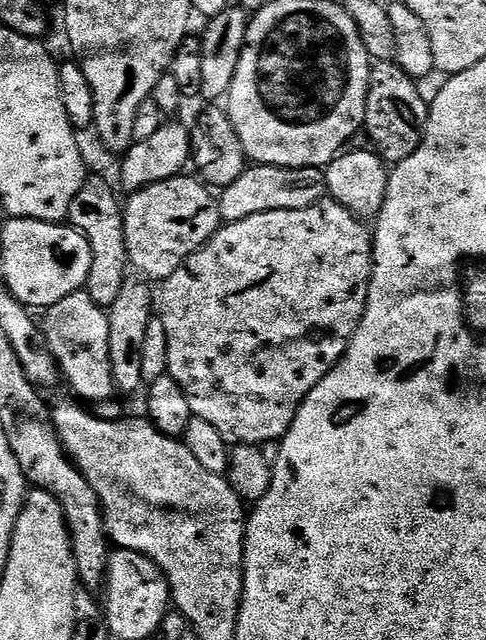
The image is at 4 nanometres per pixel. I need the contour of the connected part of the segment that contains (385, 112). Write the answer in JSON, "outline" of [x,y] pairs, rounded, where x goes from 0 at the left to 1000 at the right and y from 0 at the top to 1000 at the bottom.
{"outline":[[[813,97],[765,100],[757,134],[757,156],[749,178],[749,198],[765,216],[763,228],[792,256],[823,255],[860,233],[872,219],[872,198],[881,192],[883,163],[864,150],[858,125],[837,117]]]}

